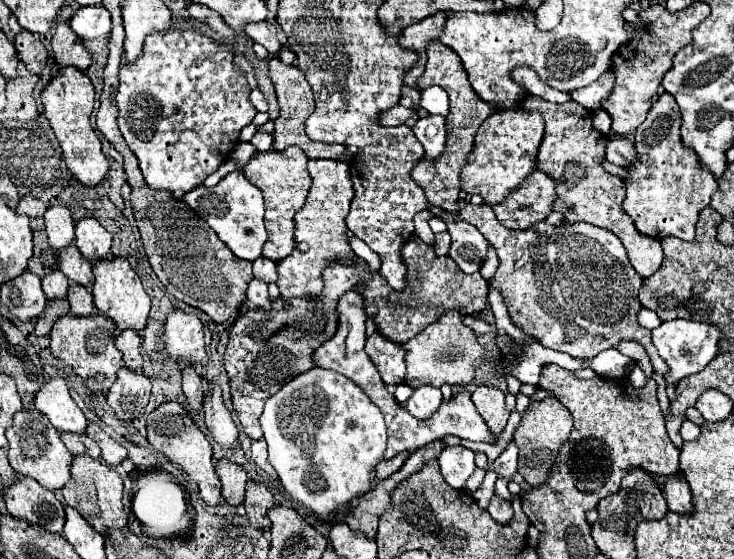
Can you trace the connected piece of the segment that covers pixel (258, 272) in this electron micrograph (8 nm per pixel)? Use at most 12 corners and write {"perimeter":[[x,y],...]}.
{"perimeter":[[258,257],[252,263],[254,277],[264,283],[274,283],[276,263],[268,257]]}

